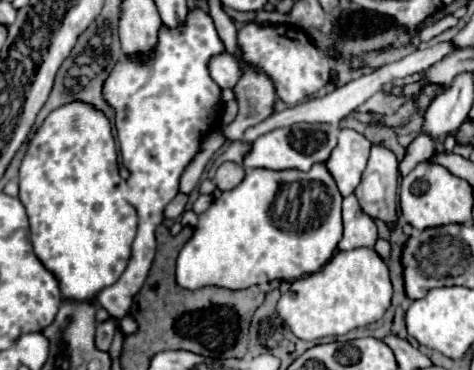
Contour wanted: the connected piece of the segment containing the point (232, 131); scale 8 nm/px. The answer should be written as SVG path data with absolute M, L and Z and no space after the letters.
M242 64L242 70L244 76L234 88L240 106L238 116L228 126L222 126L222 134L228 142L240 140L246 128L266 120L272 114L272 104L276 100L274 86L268 76L248 68L246 64Z

